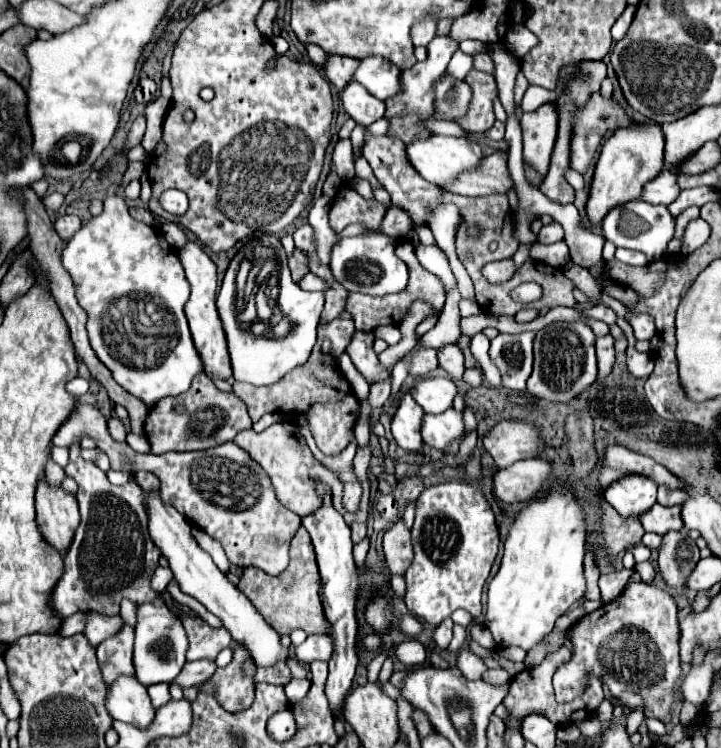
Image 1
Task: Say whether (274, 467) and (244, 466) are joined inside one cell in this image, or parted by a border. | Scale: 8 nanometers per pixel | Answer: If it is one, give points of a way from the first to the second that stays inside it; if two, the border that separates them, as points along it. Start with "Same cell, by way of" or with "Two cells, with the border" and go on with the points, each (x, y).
Two cells, with the border (233, 442), (241, 447), (241, 449), (247, 451), (253, 461), (261, 465), (263, 471), (269, 476), (270, 482), (273, 484), (278, 502), (301, 517)

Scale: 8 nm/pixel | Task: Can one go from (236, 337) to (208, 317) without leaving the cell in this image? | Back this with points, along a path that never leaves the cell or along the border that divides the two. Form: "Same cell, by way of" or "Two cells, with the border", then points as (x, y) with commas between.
Two cells, with the border (218, 291), (216, 306), (225, 332), (226, 346), (229, 350), (229, 357), (232, 367), (231, 381)

